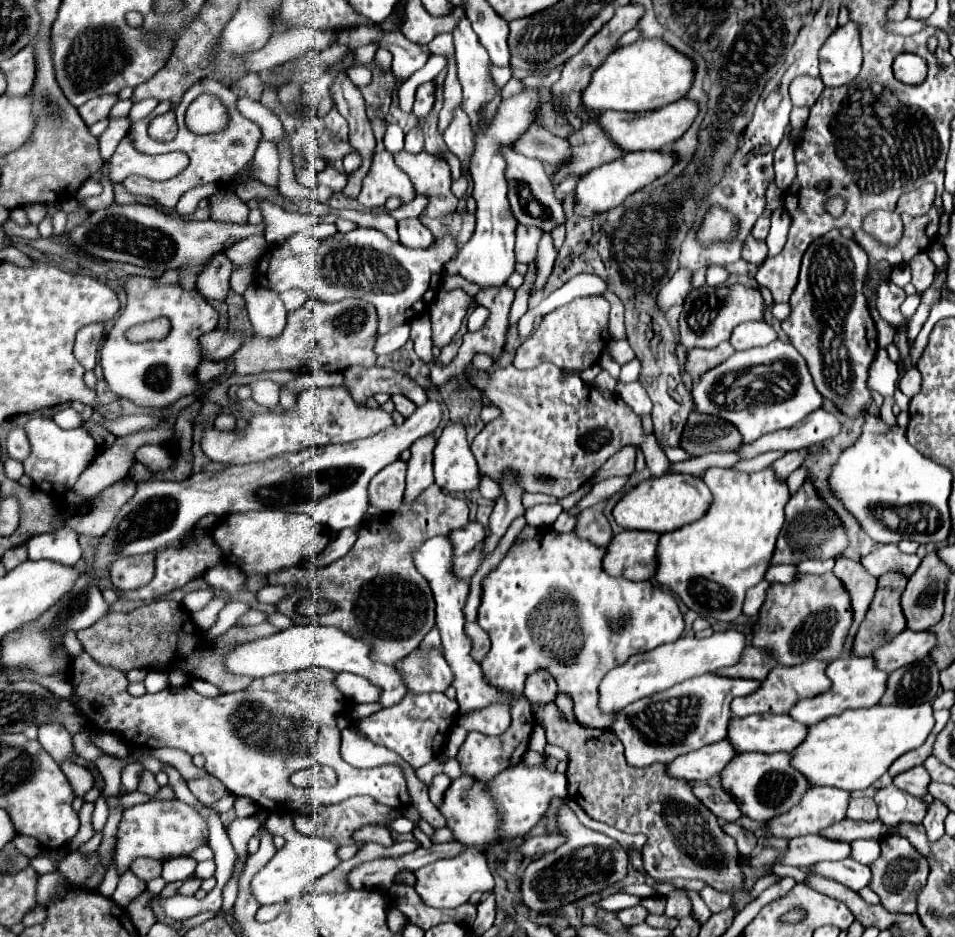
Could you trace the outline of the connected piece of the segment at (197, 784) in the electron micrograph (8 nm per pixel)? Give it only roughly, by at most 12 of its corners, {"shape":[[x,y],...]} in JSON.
{"shape":[[210,773],[188,781],[188,789],[202,803],[218,801],[226,789]]}

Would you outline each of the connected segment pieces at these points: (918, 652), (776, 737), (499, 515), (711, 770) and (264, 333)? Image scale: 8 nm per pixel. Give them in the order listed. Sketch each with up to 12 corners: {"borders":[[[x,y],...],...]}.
{"borders":[[[904,631],[872,651],[880,671],[892,673],[928,657],[932,631]],[[788,715],[732,719],[738,753],[790,753],[808,727]],[[504,473],[500,497],[490,515],[490,553],[510,523],[524,515],[524,489]],[[718,741],[676,757],[666,773],[684,781],[718,775],[736,751]],[[250,285],[244,293],[254,337],[276,339],[286,325],[282,299]]]}

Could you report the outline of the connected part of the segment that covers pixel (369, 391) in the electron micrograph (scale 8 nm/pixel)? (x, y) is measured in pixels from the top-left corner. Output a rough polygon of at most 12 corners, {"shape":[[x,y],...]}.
{"shape":[[384,367],[344,371],[360,403],[374,393],[402,393],[418,407],[426,391],[404,373]]}

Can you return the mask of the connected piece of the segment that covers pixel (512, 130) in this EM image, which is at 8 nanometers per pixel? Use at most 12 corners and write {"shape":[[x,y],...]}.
{"shape":[[536,91],[500,103],[476,135],[476,231],[446,269],[480,289],[514,273],[514,219],[500,145],[534,121]]}

